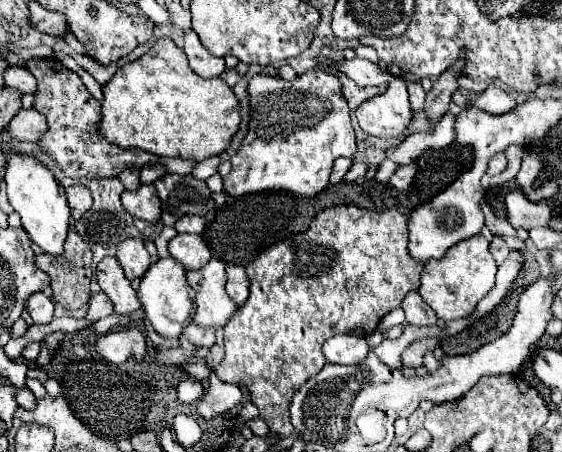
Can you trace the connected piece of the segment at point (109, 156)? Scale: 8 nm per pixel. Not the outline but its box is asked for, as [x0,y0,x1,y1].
[27,59,195,179]

